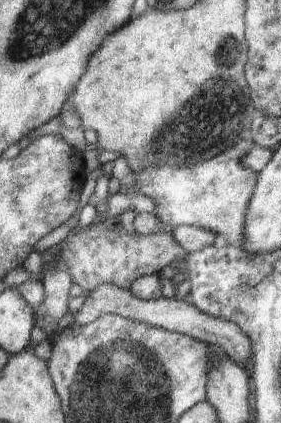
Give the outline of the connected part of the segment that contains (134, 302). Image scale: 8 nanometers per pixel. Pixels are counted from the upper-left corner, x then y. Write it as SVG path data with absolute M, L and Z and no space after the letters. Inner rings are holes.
M100 283L100 286L89 290L84 296L85 300L81 308L75 314L75 322L79 325L91 323L99 319L103 314L120 315L121 317L136 322L143 322L170 332L179 332L193 339L208 343L210 346L220 347L236 364L246 368L250 365L252 345L248 335L235 322L203 313L189 300L178 300L174 297L144 300L133 295L130 288L125 289L114 283Z

